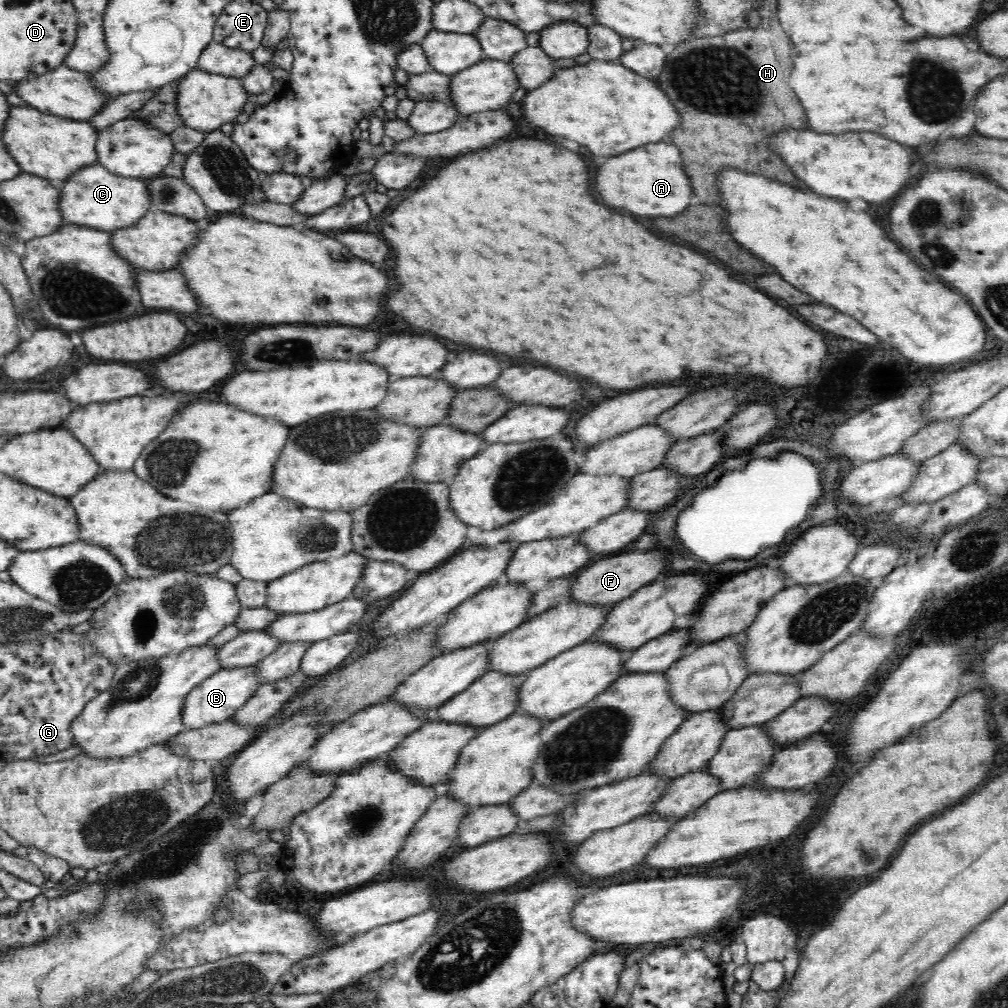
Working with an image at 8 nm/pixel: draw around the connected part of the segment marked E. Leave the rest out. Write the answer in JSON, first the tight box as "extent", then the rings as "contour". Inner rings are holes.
{"extent":[213,1,268,51],"contour":[[[234,1],[218,19],[213,40],[230,48],[254,51],[264,42],[268,15],[258,3]]]}

